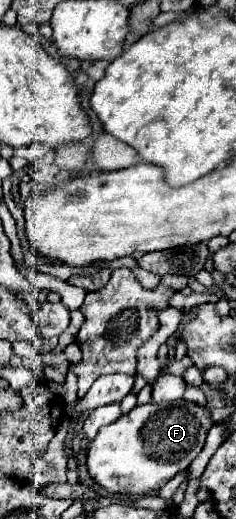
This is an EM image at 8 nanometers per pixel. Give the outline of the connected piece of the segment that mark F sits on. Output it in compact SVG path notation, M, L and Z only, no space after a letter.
M185 400L135 406L129 414L101 428L87 444L89 476L107 492L133 496L153 494L195 460L203 450L211 424L207 408Z

